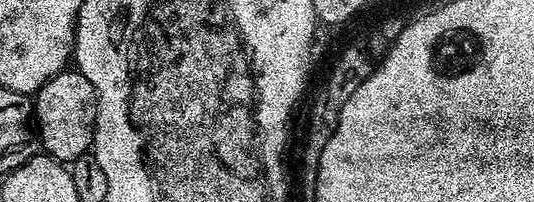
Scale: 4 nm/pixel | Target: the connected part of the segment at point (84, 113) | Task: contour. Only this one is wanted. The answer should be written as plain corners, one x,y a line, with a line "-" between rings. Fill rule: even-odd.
77,70
58,72
48,82
44,82
44,86
33,97
32,103
36,136
45,155
51,156
54,160
73,162
91,151
98,99
96,90
92,90
92,82
88,82
88,78
84,78
82,72

